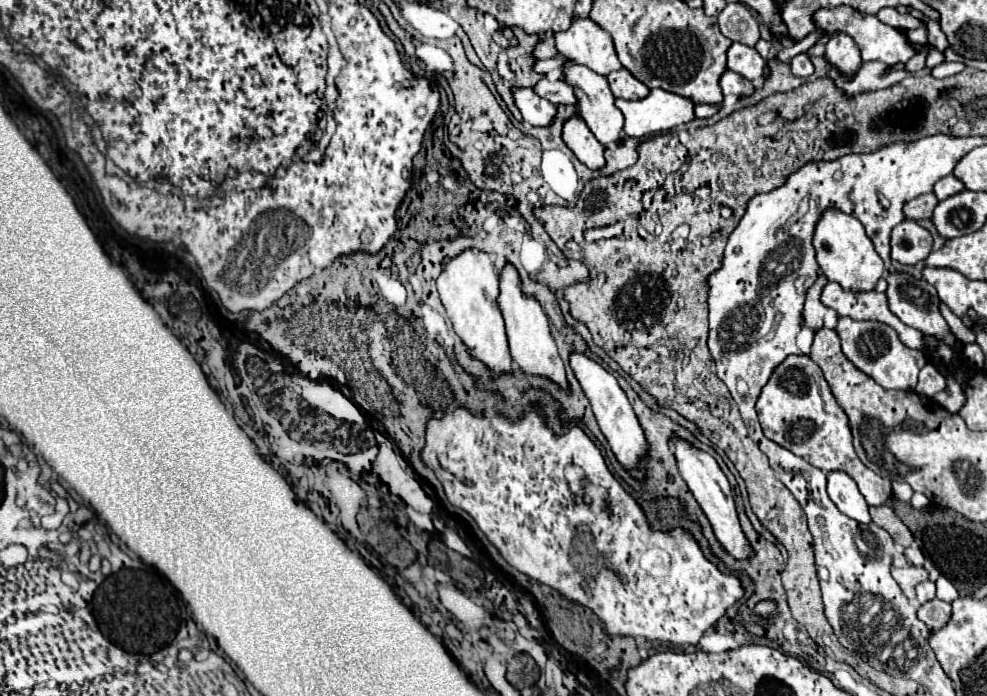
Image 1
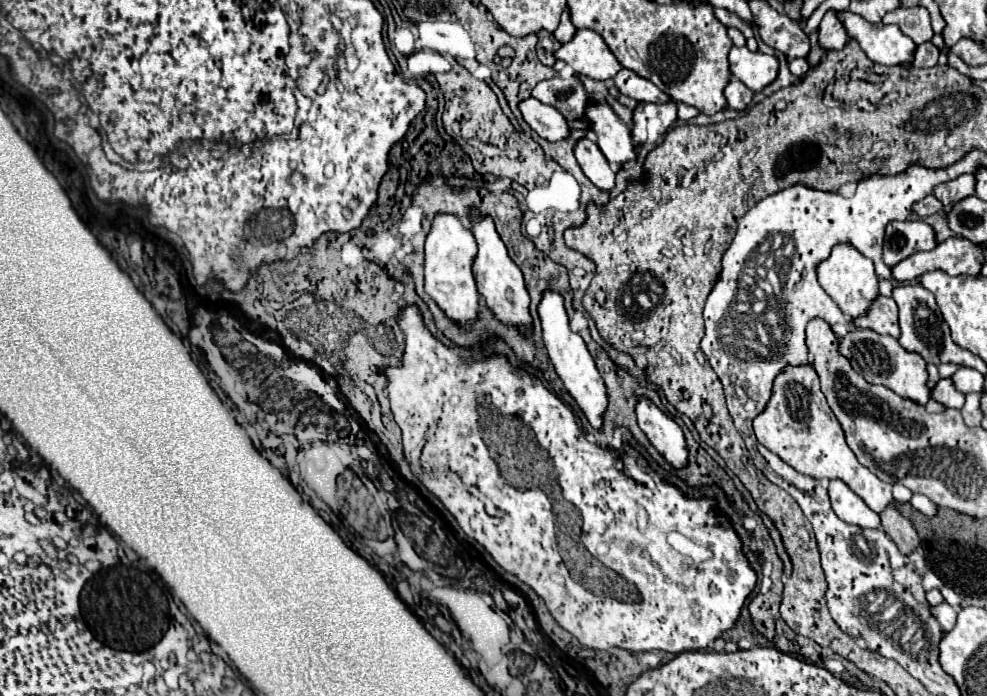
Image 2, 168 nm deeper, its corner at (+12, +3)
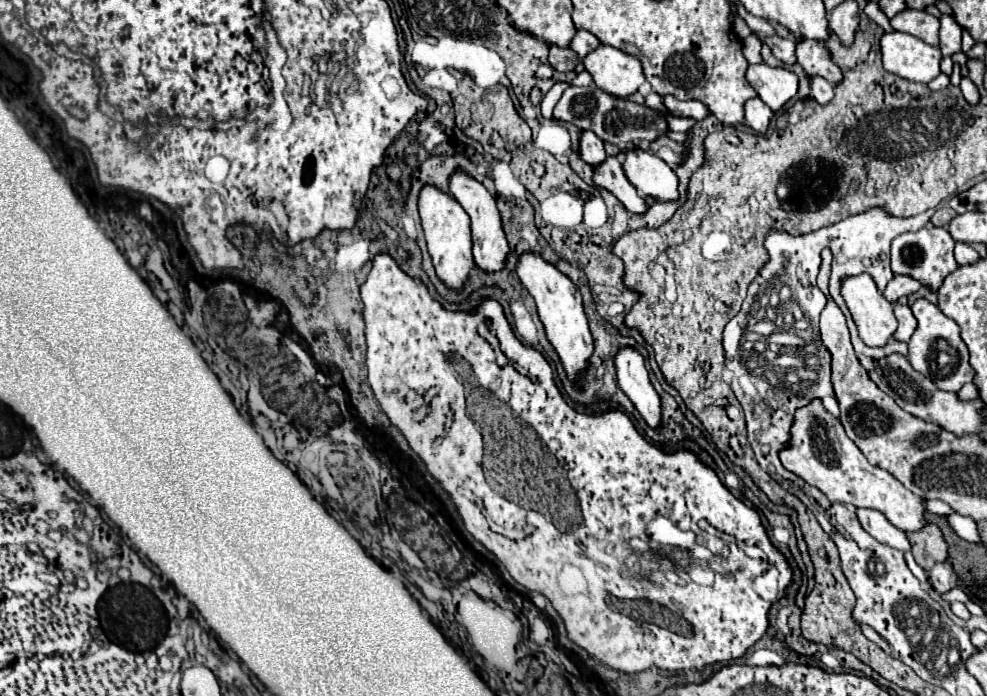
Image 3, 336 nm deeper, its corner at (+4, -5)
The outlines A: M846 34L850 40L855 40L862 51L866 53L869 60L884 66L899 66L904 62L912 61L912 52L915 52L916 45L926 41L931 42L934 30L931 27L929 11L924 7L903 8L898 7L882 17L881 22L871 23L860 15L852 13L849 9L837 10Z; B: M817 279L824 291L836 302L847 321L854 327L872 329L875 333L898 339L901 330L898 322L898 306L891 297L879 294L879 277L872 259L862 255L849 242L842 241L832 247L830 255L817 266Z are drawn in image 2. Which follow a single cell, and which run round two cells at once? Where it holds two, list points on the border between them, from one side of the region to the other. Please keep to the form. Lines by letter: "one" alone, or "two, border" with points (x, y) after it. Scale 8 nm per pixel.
A: two, border (881, 21), (883, 24), (895, 24), (915, 45)
B: two, border (879, 294), (862, 315), (855, 316), (851, 321)

